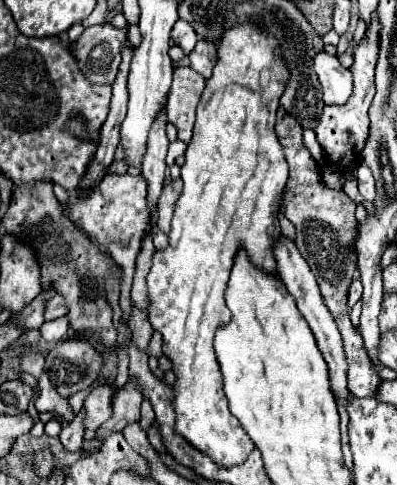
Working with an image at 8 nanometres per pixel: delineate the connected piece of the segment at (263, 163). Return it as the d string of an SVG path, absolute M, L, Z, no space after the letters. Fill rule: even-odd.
M252 22L232 26L218 46L218 62L214 66L214 74L206 82L206 90L196 110L194 136L186 148L186 162L180 170L184 186L172 216L172 230L168 234L170 242L164 250L154 252L152 268L146 278L148 320L152 328L162 334L164 356L172 362L172 372L176 374L172 396L172 406L176 412L174 432L224 468L242 464L254 450L254 444L250 436L246 436L246 432L240 428L240 422L228 410L228 400L222 390L222 374L212 340L216 330L222 324L230 322L230 310L224 304L224 292L236 254L240 250L246 250L248 260L256 268L268 274L278 272L274 260L274 242L282 236L278 208L288 180L288 164L274 132L274 122L284 86L286 64L282 60L278 40ZM264 70L270 70L270 78L264 76Z

